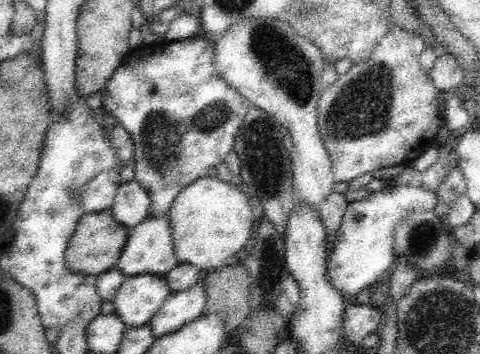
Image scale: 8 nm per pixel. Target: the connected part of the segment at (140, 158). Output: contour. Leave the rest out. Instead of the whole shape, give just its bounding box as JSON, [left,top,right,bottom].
[100,34,249,217]

